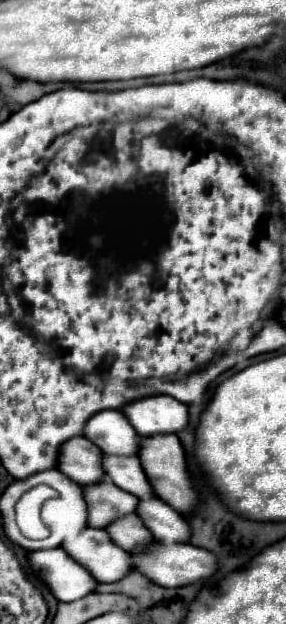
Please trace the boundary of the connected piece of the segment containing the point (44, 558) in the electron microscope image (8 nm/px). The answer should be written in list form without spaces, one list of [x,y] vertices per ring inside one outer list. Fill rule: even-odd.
[[[63,548],[39,550],[29,554],[33,568],[39,568],[43,582],[51,588],[59,602],[73,602],[95,592],[97,580],[89,570],[77,564]]]

